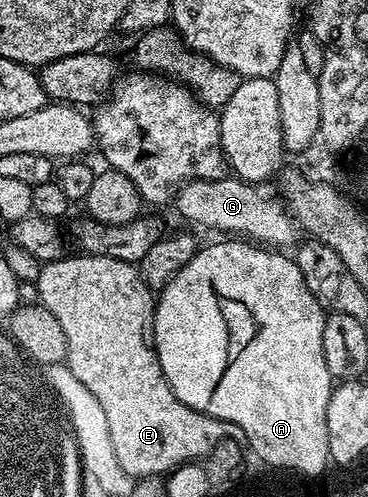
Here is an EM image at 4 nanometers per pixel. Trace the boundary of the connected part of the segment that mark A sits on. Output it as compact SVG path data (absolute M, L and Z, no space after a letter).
M224 238L221 244L207 244L178 270L178 274L159 293L156 302L156 315L152 317L152 338L158 354L158 362L162 366L162 374L166 382L174 390L174 394L186 406L204 412L215 420L225 420L235 424L237 429L252 436L252 443L266 453L269 458L275 458L276 470L292 469L298 471L300 466L316 472L316 468L324 461L324 412L332 397L334 381L326 366L326 358L322 350L322 330L324 329L325 309L310 294L302 274L298 270L295 259L291 255L283 256L283 251L269 250L240 238Z

